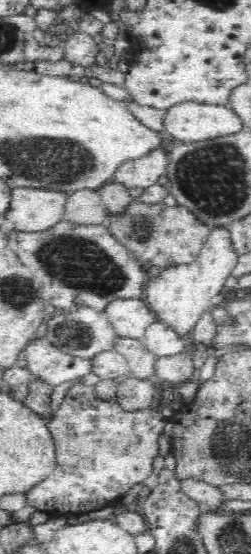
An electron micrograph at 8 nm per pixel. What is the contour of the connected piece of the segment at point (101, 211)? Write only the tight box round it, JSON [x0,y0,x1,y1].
[64,188,108,226]

